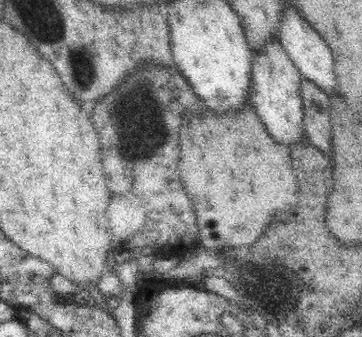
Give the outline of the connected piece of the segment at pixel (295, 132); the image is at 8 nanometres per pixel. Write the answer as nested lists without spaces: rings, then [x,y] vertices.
[[[274,37],[266,41],[261,49],[252,57],[249,74],[249,98],[254,109],[268,129],[270,137],[276,142],[291,147],[292,143],[299,143],[305,134],[303,128],[303,106],[299,91],[301,74],[296,65],[287,56],[281,41]]]

